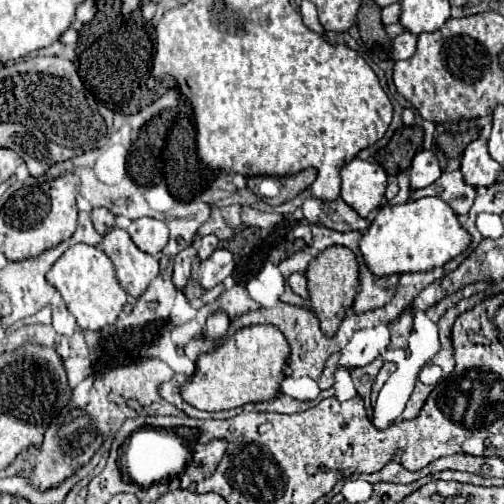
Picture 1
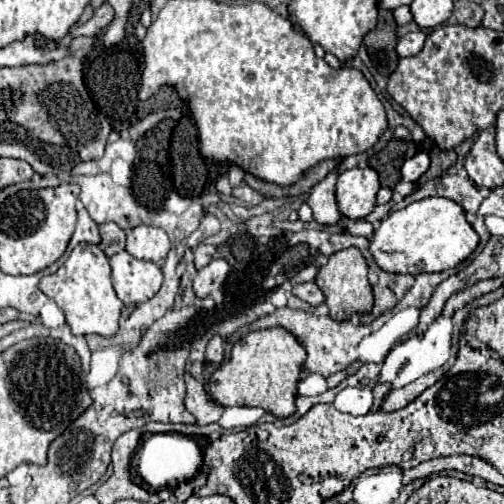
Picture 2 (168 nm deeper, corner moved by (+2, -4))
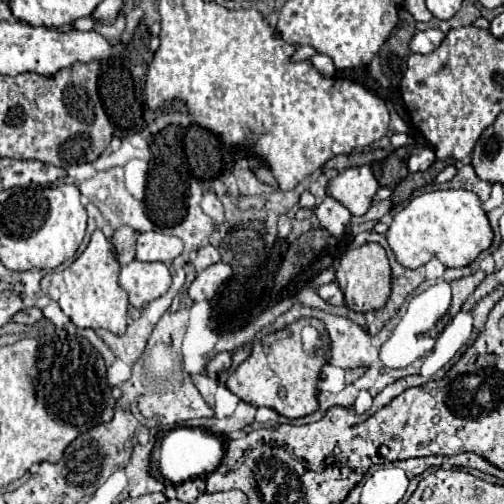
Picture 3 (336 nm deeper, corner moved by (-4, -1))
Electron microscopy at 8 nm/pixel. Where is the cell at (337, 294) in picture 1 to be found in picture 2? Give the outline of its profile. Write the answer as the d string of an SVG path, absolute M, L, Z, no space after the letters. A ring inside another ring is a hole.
M346 248L346 250L332 254L328 258L328 264L318 270L316 284L326 296L326 306L330 310L332 320L342 322L342 320L348 320L352 314L364 314L372 310L374 296L372 296L372 286L368 284L368 264L362 258L358 248Z

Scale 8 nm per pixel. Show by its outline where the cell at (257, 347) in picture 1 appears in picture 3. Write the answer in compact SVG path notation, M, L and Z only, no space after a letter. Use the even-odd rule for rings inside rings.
M300 319L282 331L264 335L260 343L254 345L252 355L228 377L226 385L236 397L240 397L250 405L268 407L284 417L298 419L318 409L318 379L328 359L330 359L330 337L328 331L324 329L324 323L318 319ZM306 325L318 331L318 345L310 353L302 349L302 337L300 337Z

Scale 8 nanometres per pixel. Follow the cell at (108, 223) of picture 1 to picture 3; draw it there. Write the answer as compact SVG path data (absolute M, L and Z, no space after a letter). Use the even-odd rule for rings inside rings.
M120 227L116 229L114 237L110 239L112 245L118 251L118 261L120 265L128 265L134 259L134 249L136 249L136 231L130 227Z

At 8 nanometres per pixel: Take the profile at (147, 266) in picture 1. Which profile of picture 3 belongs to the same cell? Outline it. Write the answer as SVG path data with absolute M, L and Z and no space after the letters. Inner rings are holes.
M132 261L120 271L120 287L128 293L134 307L144 307L150 301L162 297L172 283L168 265Z

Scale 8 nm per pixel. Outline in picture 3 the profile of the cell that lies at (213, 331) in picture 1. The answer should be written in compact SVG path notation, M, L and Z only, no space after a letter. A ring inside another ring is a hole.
M218 353L218 355L214 355L208 361L208 365L206 365L208 375L218 375L220 371L226 371L226 369L230 369L230 353Z

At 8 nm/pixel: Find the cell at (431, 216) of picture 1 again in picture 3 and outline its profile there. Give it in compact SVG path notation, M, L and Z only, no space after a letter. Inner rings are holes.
M446 189L414 197L394 215L386 239L398 263L408 269L422 267L436 257L446 267L466 267L492 245L494 233L476 193L468 189Z

